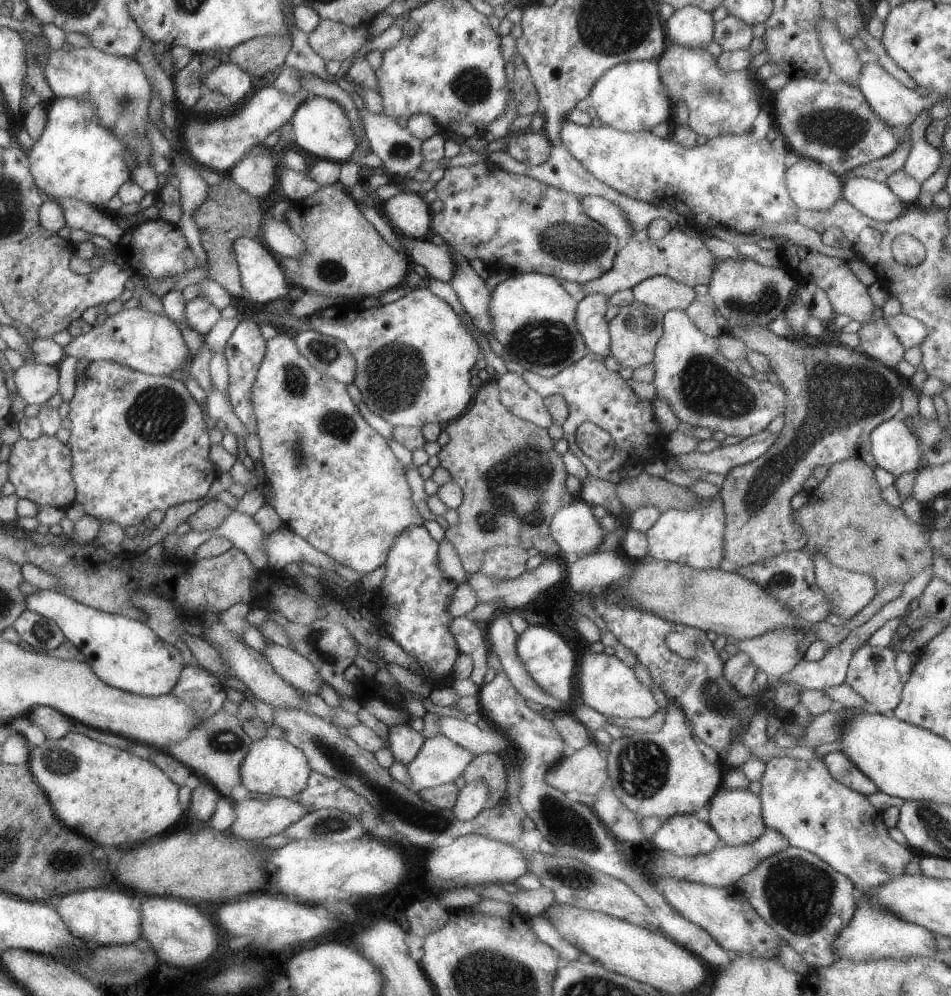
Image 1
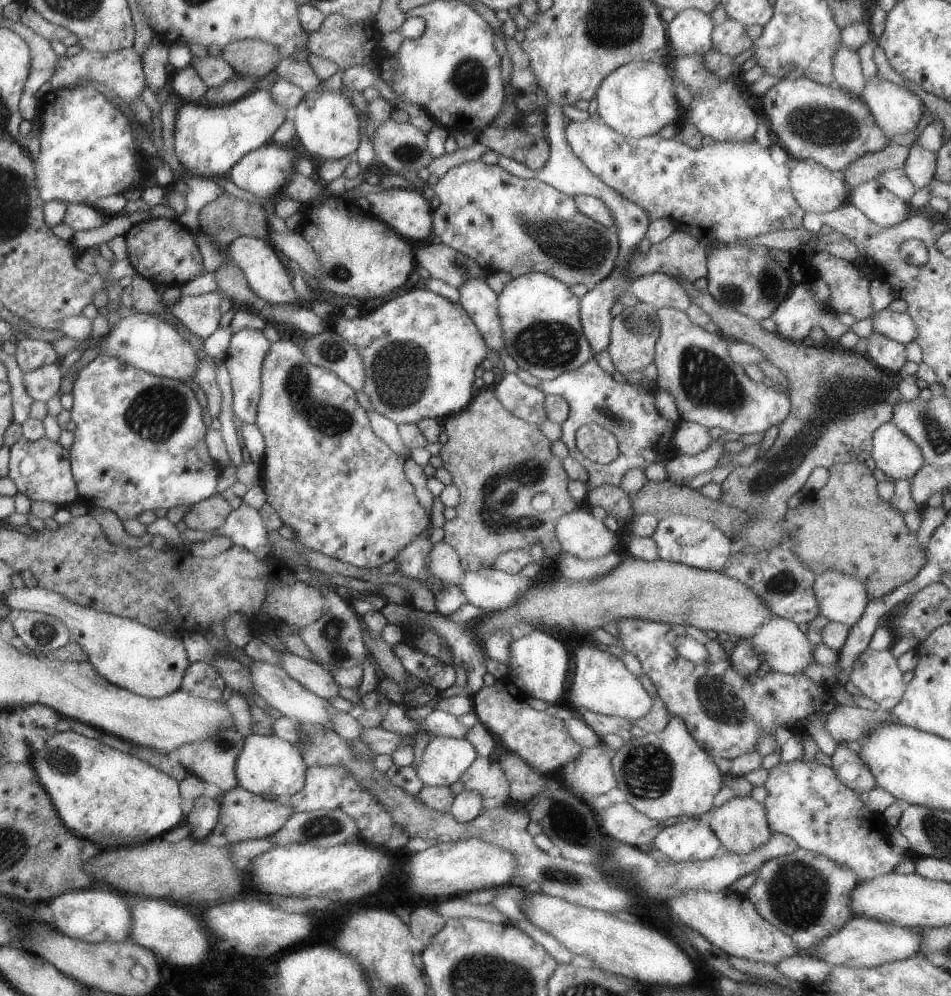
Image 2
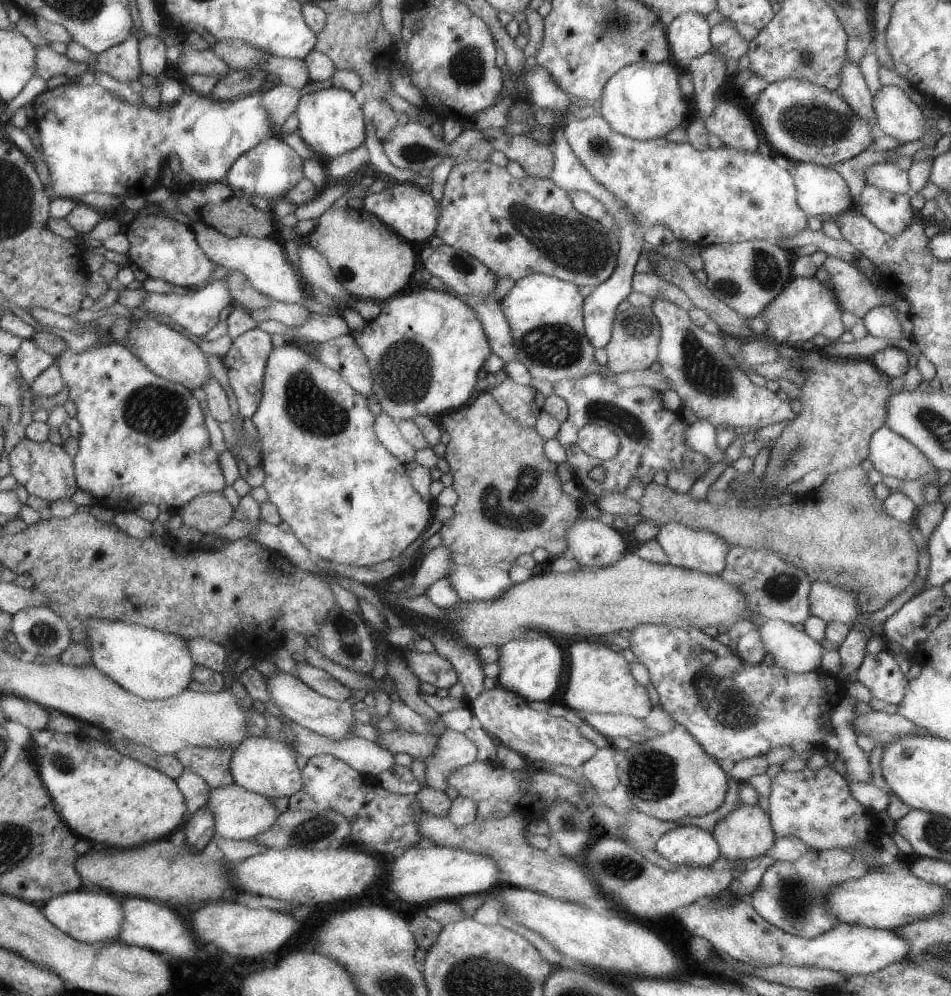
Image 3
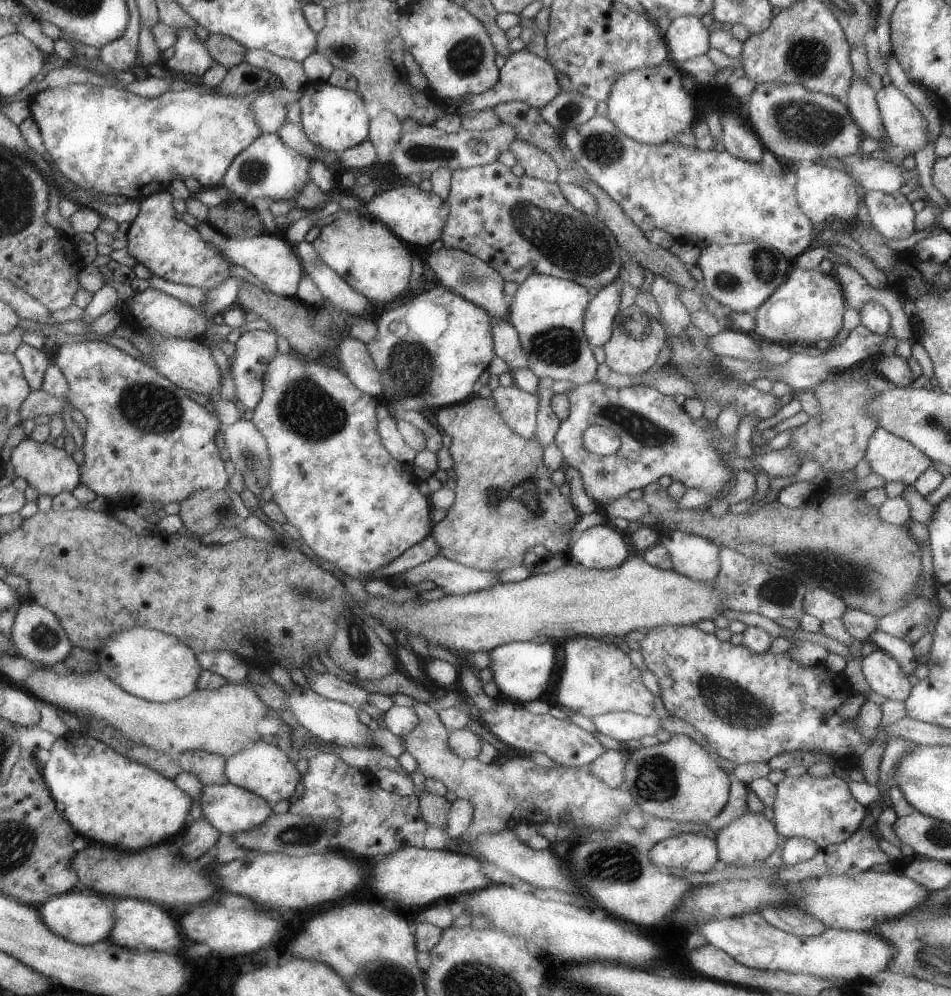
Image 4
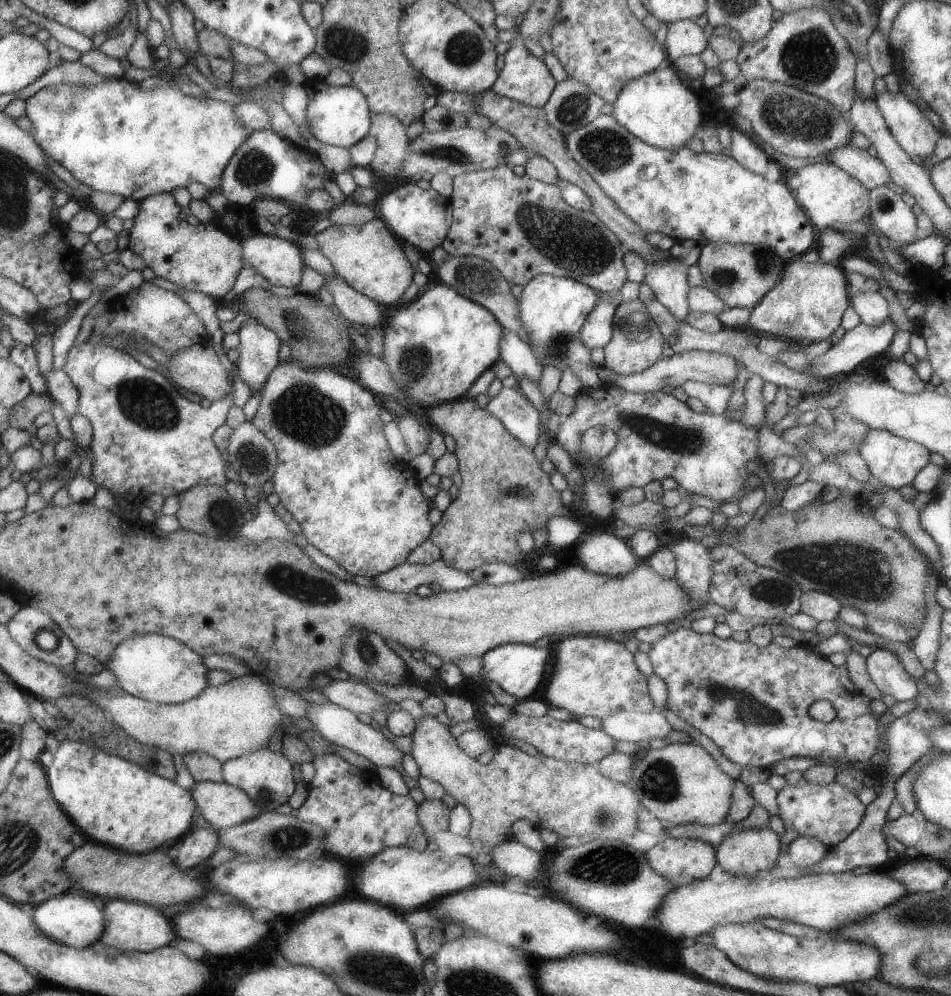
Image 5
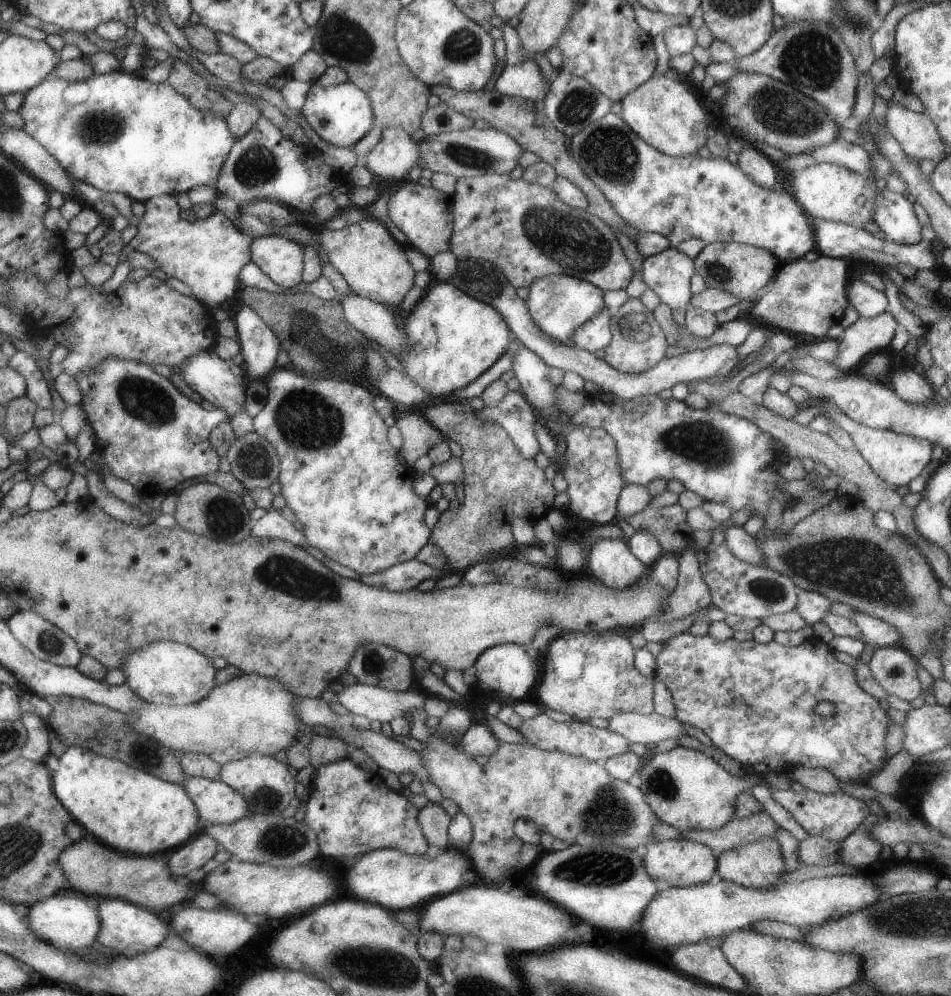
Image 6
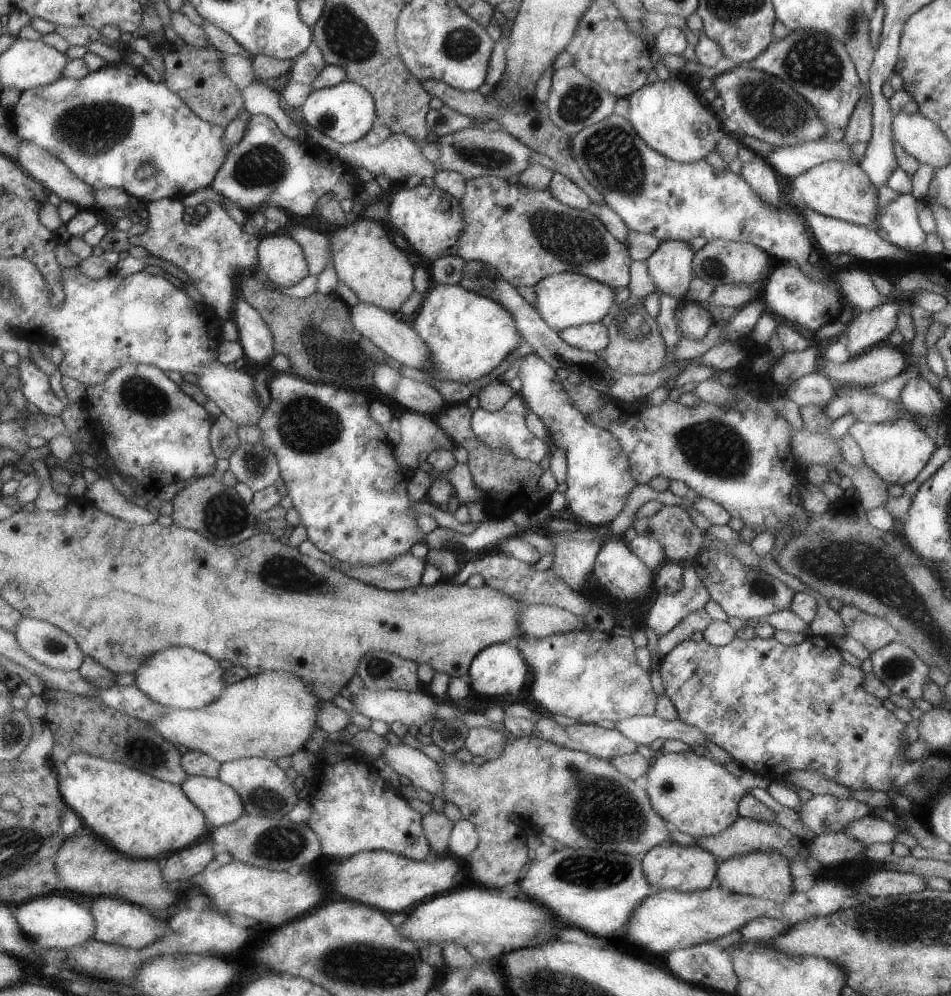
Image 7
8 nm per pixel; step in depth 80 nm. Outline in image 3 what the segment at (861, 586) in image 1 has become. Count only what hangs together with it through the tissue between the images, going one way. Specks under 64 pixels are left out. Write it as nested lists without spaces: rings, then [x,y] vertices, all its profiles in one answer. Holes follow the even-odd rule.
[[[824,582],[811,583],[808,603],[811,616],[825,622],[839,621],[847,626],[859,612],[852,593]]]

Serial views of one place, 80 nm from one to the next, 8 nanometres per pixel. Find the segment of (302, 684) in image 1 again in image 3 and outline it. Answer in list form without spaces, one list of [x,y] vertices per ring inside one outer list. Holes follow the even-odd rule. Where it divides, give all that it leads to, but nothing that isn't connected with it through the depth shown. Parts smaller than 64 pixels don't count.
[[[296,657],[296,673],[297,678],[303,681],[311,690],[328,699],[342,701],[353,696],[354,691],[350,688],[343,686],[341,682],[335,680],[328,672],[312,667],[302,658]]]

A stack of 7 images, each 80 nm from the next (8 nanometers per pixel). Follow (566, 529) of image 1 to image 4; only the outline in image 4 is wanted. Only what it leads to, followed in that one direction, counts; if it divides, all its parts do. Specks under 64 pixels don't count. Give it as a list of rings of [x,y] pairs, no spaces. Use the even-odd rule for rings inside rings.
[[[603,525],[584,530],[567,550],[570,561],[597,570],[617,568],[632,554],[627,535]]]

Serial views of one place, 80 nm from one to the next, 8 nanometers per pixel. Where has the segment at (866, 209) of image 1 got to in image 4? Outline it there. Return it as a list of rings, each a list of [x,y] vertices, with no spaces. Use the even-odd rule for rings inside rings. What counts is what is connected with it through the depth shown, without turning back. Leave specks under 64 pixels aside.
[[[867,191],[862,200],[874,230],[885,238],[907,238],[913,230],[912,198],[901,192]]]

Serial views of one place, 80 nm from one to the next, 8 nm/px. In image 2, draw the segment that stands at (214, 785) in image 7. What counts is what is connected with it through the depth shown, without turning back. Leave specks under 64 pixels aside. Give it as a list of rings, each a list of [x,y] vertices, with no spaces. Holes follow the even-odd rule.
[[[238,784],[224,793],[219,792],[214,799],[218,804],[221,833],[228,844],[269,837],[294,813],[286,800],[265,800],[262,795],[253,794]]]

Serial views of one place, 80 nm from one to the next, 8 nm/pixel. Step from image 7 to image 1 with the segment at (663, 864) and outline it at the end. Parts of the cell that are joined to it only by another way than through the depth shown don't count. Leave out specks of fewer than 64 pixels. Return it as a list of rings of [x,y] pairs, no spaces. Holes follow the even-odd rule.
[[[694,814],[665,818],[650,842],[654,851],[671,853],[676,857],[704,855],[721,844],[719,835],[709,823],[702,822]]]

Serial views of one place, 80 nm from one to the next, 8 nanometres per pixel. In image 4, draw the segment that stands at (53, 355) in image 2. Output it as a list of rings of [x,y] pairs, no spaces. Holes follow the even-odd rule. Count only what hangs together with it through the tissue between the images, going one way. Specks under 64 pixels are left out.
[[[20,343],[13,356],[21,365],[22,375],[25,377],[30,390],[39,391],[43,382],[43,373],[51,363],[52,355],[45,354],[25,343]]]

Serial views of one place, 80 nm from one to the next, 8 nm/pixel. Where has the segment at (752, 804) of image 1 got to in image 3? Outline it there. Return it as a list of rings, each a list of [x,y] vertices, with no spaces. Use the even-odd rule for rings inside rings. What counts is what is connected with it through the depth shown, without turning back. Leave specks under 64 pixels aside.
[[[741,804],[735,810],[715,823],[712,830],[713,838],[718,844],[720,856],[731,861],[755,861],[765,855],[774,841],[775,834],[770,825],[769,815],[758,805],[750,807]]]

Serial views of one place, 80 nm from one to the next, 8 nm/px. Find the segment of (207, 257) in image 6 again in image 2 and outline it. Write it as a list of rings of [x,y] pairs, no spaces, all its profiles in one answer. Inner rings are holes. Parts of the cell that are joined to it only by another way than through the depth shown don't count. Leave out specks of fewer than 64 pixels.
[[[136,217],[123,235],[126,238],[127,258],[136,272],[150,282],[181,287],[203,273],[201,254],[194,236],[177,220]]]

